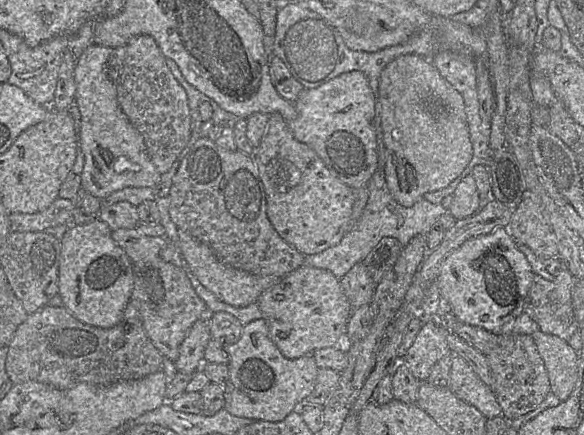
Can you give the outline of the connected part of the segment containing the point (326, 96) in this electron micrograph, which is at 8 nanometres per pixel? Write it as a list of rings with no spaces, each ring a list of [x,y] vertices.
[[[361,71],[343,73],[317,88],[303,89],[294,102],[297,117],[288,122],[294,138],[311,147],[333,177],[352,190],[368,187],[378,165],[375,98]]]

